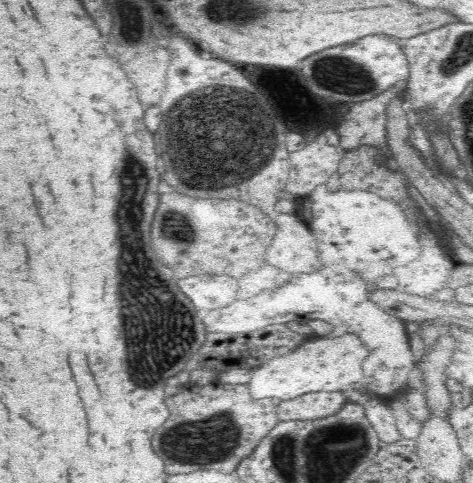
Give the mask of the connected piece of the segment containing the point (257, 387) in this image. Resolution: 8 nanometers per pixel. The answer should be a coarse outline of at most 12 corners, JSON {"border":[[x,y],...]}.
{"border":[[354,333],[304,341],[254,368],[246,394],[281,402],[360,386]]}

